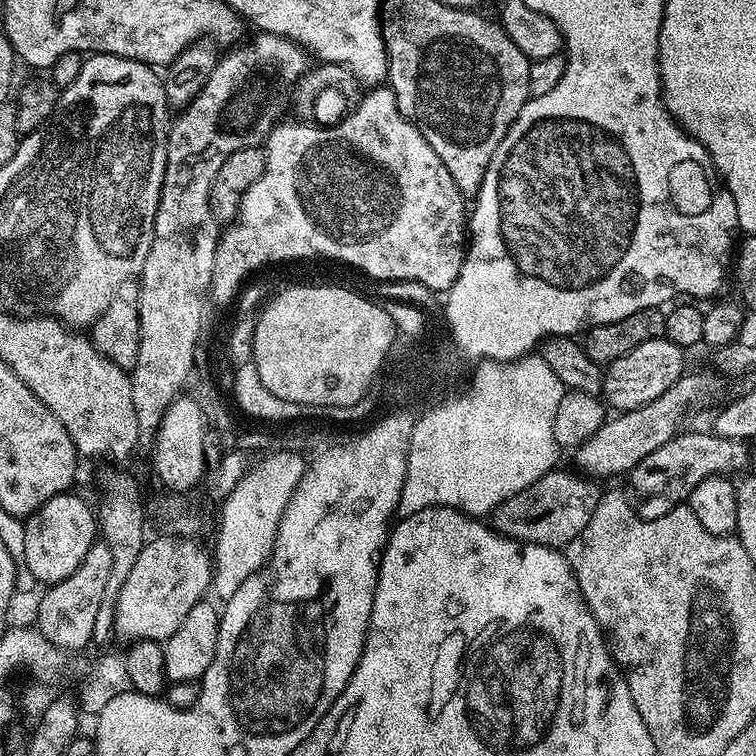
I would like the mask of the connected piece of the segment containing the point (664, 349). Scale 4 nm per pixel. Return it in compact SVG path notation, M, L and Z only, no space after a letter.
M663 338L634 346L630 354L622 354L622 358L603 369L603 399L611 407L613 404L617 413L622 413L646 406L646 402L654 402L654 398L662 398L662 394L666 394L666 390L670 390L670 386L685 375L684 356L685 349Z

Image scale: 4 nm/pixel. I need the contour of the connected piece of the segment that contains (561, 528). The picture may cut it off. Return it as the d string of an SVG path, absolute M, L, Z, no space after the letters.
M548 472L538 482L534 482L526 490L506 498L490 514L490 527L501 536L512 540L521 540L524 544L540 544L544 548L563 549L571 540L578 538L590 522L590 514L598 506L602 495L599 483L572 472Z

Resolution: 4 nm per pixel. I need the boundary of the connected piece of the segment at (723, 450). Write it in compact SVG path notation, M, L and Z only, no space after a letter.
M681 431L666 446L660 446L654 454L642 458L630 473L633 490L644 496L665 496L672 500L668 502L684 502L698 482L728 478L733 475L731 472L743 473L748 464L749 445L742 440L731 440L708 432Z

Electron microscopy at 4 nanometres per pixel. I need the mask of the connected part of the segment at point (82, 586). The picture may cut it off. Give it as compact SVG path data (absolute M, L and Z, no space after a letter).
M97 542L86 550L82 566L62 582L45 587L39 593L38 618L35 627L56 648L76 652L79 648L89 647L94 634L94 618L98 606L102 606L102 594L106 594L106 581L110 579L110 565L114 562L110 546Z

